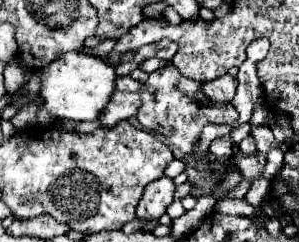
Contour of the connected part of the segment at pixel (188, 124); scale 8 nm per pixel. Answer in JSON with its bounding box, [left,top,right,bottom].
[136,65,238,157]

